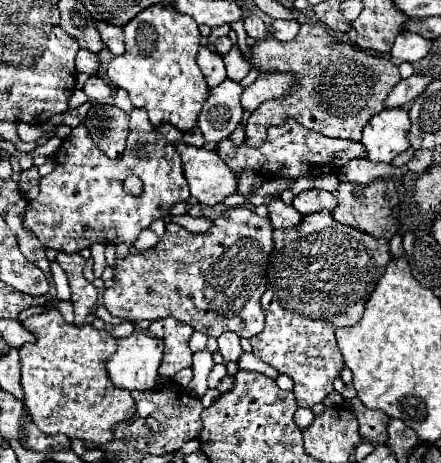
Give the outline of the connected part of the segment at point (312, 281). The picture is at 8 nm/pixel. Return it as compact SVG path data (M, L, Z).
M328 210L304 216L298 226L274 230L268 288L262 296L266 326L250 344L258 358L294 380L298 406L312 408L334 390L332 382L344 366L334 332L362 318L364 304L390 260L390 240L344 228Z

